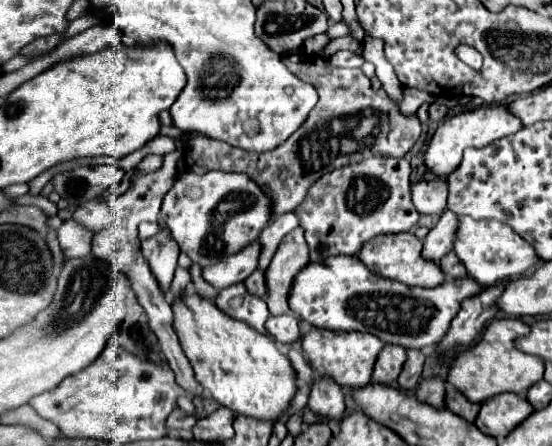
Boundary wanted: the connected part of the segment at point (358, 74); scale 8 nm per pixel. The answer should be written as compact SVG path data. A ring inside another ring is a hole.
M287 54L283 56L283 64L301 80L311 80L319 92L319 102L311 110L309 118L301 124L301 130L293 132L283 144L279 144L273 152L261 154L243 154L237 148L229 148L213 138L207 138L199 132L187 142L183 158L189 170L193 172L209 172L209 170L237 170L249 174L265 192L269 192L275 200L273 218L291 212L301 200L313 182L317 182L323 174L347 166L351 162L361 162L369 156L389 156L403 158L419 140L421 124L415 114L403 114L399 110L399 102L391 100L389 94L379 88L375 90L369 78L361 68L335 68L329 66L321 56L309 54ZM355 112L359 126L365 122L369 132L333 132L331 122L349 120Z

